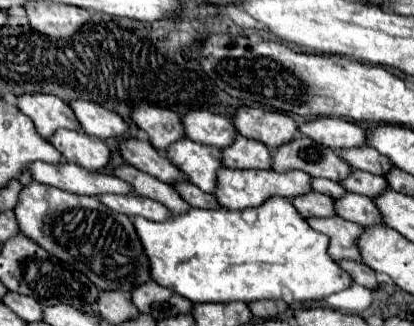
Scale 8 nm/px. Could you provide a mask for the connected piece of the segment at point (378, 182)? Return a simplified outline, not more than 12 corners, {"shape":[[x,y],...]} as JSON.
{"shape":[[353,169],[339,181],[345,191],[375,197],[387,189],[385,177]]}

